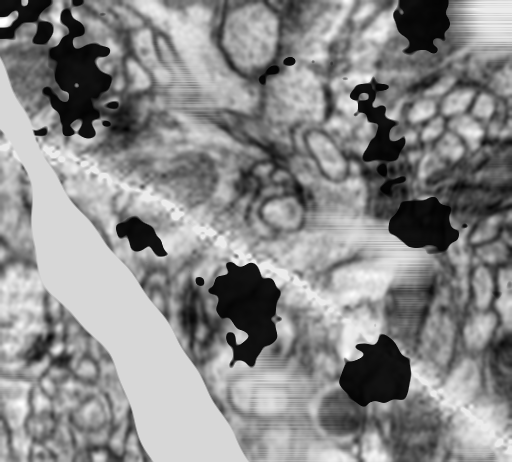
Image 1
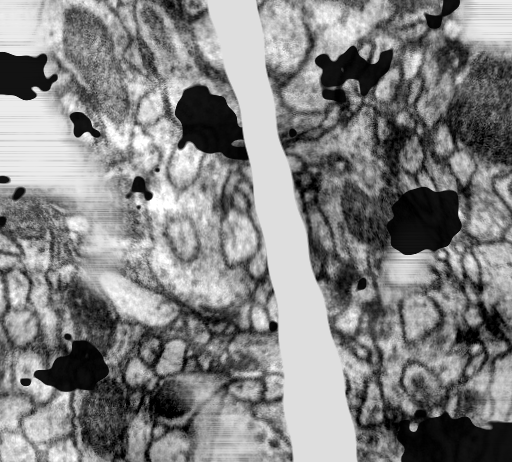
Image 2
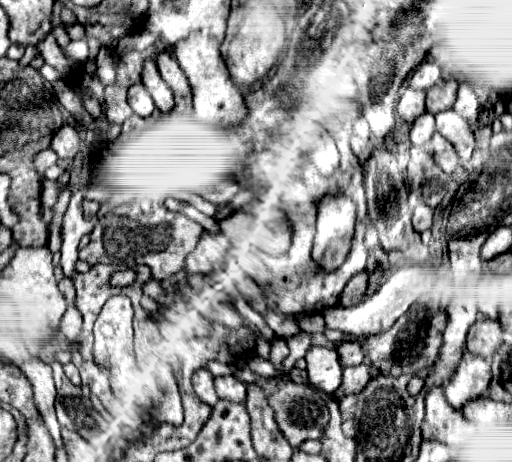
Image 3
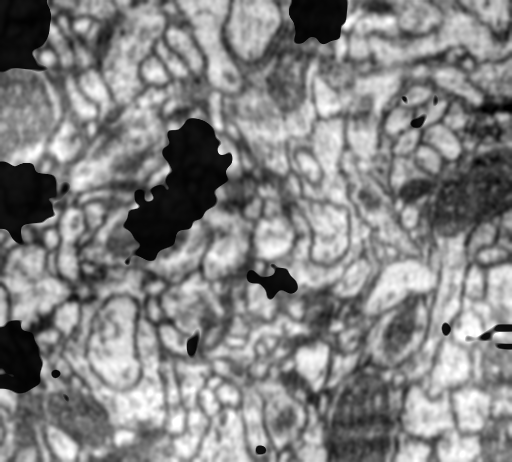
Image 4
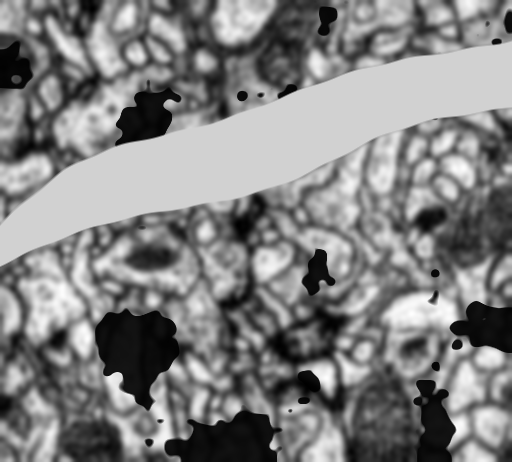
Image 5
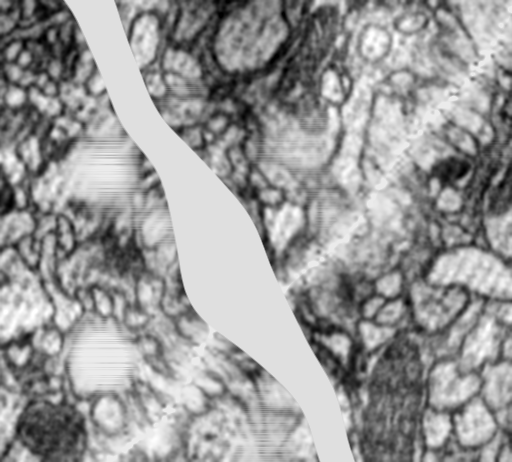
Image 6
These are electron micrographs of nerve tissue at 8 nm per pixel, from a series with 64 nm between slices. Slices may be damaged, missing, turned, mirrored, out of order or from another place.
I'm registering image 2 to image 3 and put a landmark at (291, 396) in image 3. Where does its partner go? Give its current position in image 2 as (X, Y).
(187, 387)

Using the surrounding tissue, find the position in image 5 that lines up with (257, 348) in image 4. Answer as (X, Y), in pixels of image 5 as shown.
(260, 360)

